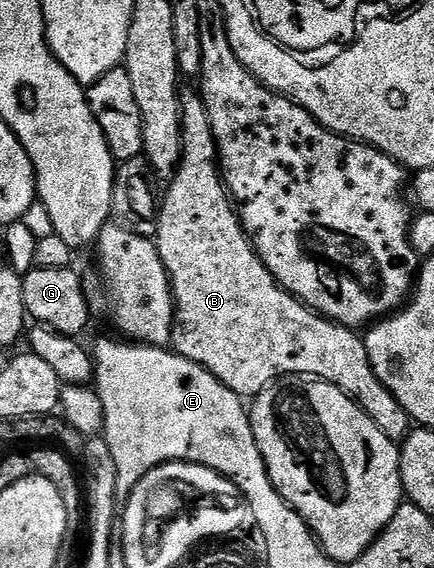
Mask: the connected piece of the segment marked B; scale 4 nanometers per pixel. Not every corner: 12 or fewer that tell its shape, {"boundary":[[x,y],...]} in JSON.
{"boundary":[[182,92],[156,221],[173,351],[237,396],[350,393],[395,442],[409,414],[365,339],[254,253],[212,122]]}

